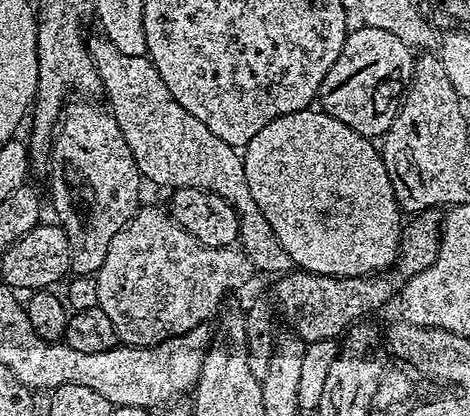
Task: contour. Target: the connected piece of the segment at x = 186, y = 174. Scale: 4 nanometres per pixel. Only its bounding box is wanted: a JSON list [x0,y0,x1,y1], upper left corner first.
[87,35,294,275]

